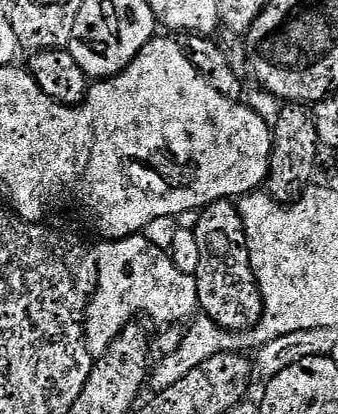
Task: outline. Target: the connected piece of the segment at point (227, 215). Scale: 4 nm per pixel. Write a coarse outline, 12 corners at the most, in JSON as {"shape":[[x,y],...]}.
{"shape":[[219,199],[194,224],[199,310],[227,331],[264,312],[246,229]]}

